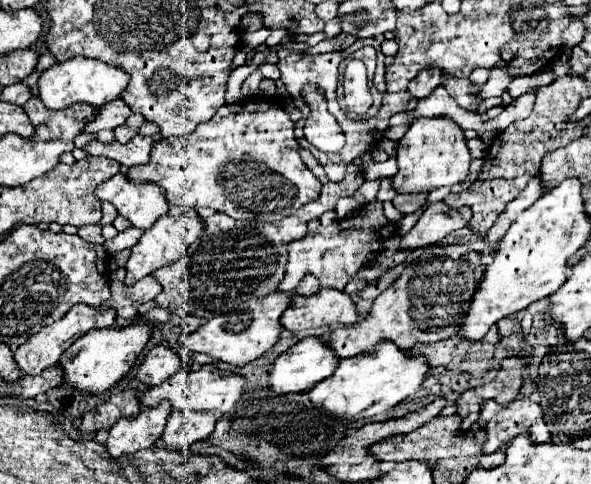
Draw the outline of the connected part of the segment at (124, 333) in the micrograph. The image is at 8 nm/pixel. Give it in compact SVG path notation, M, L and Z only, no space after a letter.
M140 321L130 327L108 327L96 329L80 337L70 349L66 349L60 357L60 367L64 371L64 385L74 387L86 395L100 395L106 389L114 387L136 363L144 345L148 343L152 333L152 325L148 321Z

